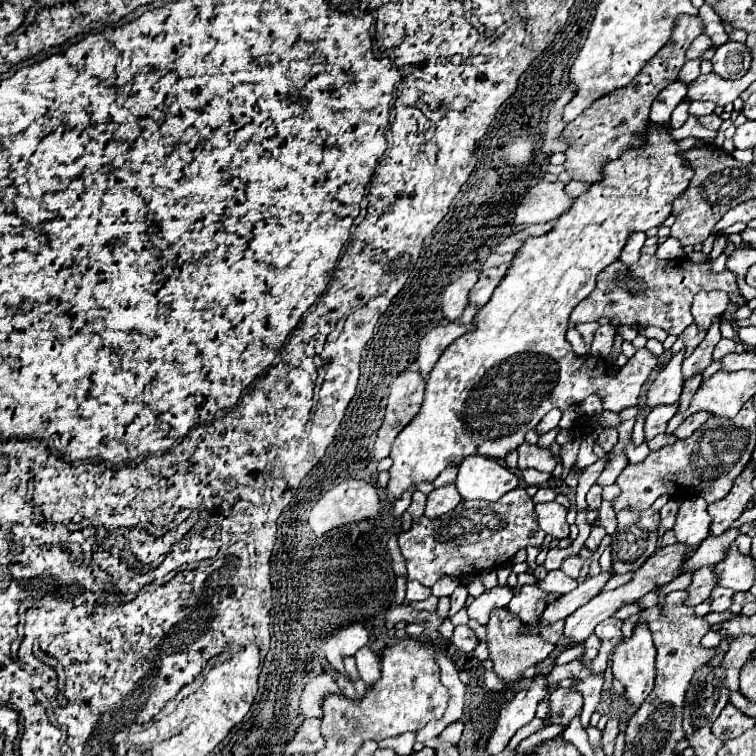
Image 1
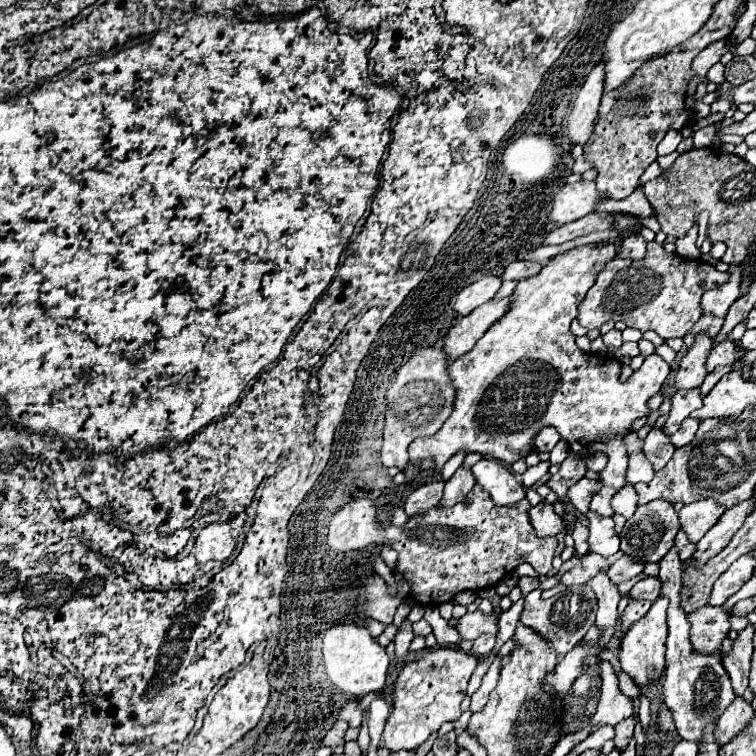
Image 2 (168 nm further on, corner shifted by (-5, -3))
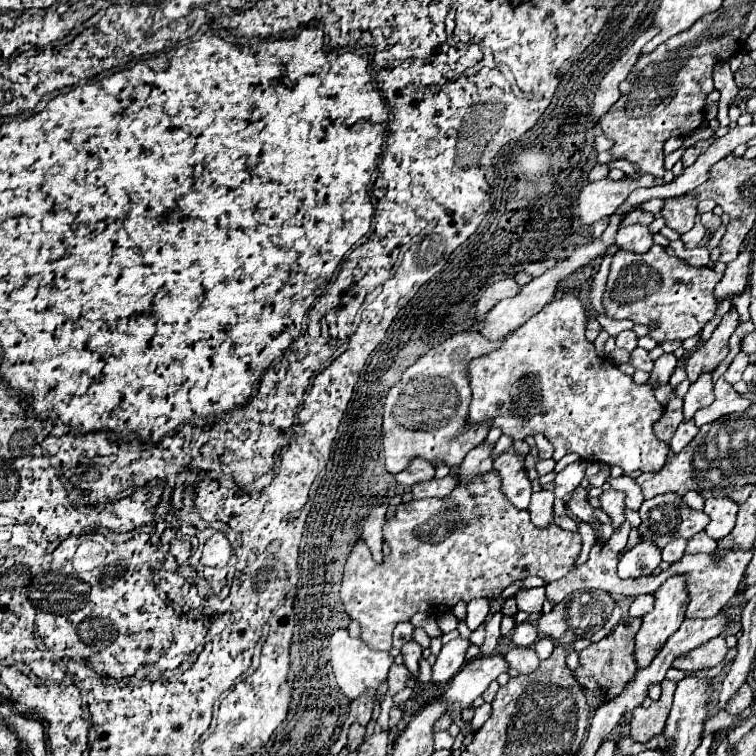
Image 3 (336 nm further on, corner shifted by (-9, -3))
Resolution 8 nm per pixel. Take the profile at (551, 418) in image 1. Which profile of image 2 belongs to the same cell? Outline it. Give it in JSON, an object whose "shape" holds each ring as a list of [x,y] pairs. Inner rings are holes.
{"shape":[[[545,427],[545,429],[535,437],[535,447],[537,447],[537,451],[551,451],[559,439],[561,439],[561,435],[557,435],[557,429]]]}

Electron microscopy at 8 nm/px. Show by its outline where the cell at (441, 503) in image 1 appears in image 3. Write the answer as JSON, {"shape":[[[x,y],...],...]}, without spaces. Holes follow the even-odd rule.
{"shape":[[[483,441],[479,447],[473,447],[465,455],[463,463],[459,465],[459,479],[461,481],[471,481],[477,475],[483,475],[483,473],[491,471],[493,469],[491,451],[493,451],[493,443],[487,443],[487,441]]]}

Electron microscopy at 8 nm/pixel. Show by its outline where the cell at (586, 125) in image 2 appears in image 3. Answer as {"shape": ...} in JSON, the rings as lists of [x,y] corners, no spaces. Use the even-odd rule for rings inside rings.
{"shape":[[[649,27],[635,43],[631,49],[627,49],[627,53],[613,65],[613,69],[603,77],[597,93],[595,93],[595,101],[593,101],[593,119],[599,121],[609,109],[611,105],[619,99],[621,91],[619,91],[619,83],[625,81],[627,73],[631,71],[631,67],[637,63],[641,49],[647,41],[651,41],[657,35],[657,27]]]}

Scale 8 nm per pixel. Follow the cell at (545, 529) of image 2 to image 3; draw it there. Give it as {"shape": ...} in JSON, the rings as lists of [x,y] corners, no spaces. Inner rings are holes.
{"shape":[[[537,491],[531,497],[531,521],[537,527],[547,527],[549,523],[553,523],[553,491]]]}

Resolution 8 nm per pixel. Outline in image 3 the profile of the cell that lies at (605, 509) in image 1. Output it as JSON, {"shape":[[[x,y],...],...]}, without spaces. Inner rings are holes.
{"shape":[[[625,521],[623,525],[621,525],[621,529],[619,531],[615,531],[613,535],[611,535],[611,539],[607,541],[607,545],[613,549],[613,551],[621,551],[625,545],[627,545],[627,537],[629,537],[629,531],[631,531],[631,525]]]}

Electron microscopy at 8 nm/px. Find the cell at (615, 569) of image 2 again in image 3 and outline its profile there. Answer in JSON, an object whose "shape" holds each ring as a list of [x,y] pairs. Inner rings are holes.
{"shape":[[[639,543],[631,551],[627,551],[619,561],[619,577],[641,577],[653,573],[653,569],[661,563],[661,551],[659,547],[653,547],[653,543]]]}

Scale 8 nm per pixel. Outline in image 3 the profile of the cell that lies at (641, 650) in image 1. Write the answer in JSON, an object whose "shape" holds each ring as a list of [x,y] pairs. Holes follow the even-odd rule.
{"shape":[[[675,575],[671,579],[667,579],[655,593],[655,607],[643,615],[641,621],[641,629],[635,637],[635,661],[639,667],[645,667],[653,661],[653,655],[657,655],[657,651],[661,651],[661,647],[665,645],[665,639],[669,639],[669,635],[673,635],[677,631],[677,627],[683,623],[685,619],[685,607],[689,605],[689,593],[685,587],[685,575]]]}

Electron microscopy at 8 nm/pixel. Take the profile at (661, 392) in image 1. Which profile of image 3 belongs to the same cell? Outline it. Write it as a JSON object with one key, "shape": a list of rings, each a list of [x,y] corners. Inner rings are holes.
{"shape":[[[733,307],[719,323],[719,327],[713,331],[711,339],[699,345],[693,355],[689,357],[685,369],[687,369],[687,379],[697,381],[697,377],[703,371],[715,371],[715,367],[727,357],[729,353],[729,337],[733,331],[739,327],[739,313]]]}

